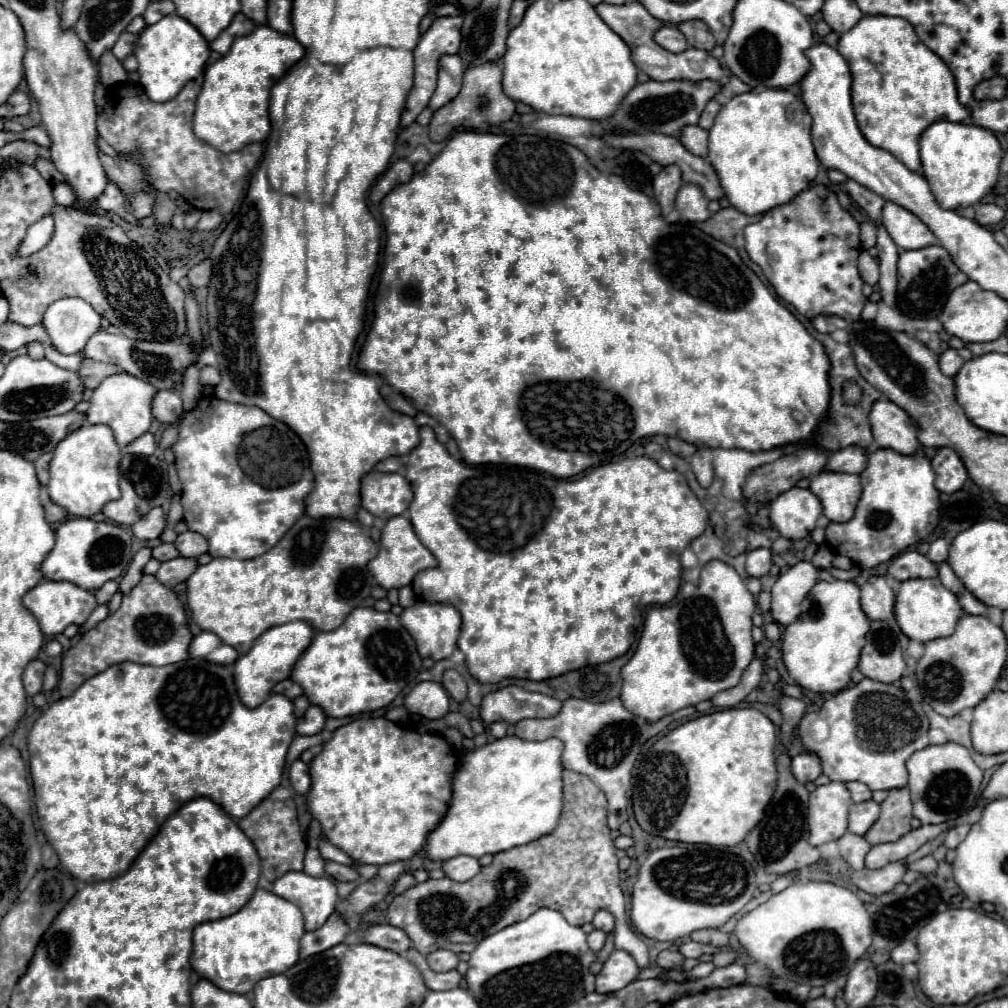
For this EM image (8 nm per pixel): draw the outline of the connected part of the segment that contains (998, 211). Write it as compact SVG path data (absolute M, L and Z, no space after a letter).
M995 203L975 205L975 219L977 219L977 223L983 225L983 227L999 223L999 221L1003 219L1003 215L1005 215L1005 211L1003 211L999 205L995 205Z

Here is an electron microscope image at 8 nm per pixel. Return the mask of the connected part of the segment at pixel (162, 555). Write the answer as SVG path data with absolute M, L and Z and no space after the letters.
M161 543L159 547L155 547L153 549L153 557L157 559L157 561L169 561L169 559L175 559L175 557L179 557L179 551L175 549L175 545L173 543Z

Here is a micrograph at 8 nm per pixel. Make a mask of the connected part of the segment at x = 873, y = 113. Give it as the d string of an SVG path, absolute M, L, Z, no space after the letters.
M867 15L851 31L841 35L837 49L849 61L853 75L851 99L861 133L871 145L895 155L907 169L921 169L919 135L923 129L941 119L961 123L969 117L969 111L957 99L949 67L919 41L909 21Z

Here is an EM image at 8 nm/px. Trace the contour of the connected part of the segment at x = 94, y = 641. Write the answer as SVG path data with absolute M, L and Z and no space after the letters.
M143 575L141 581L123 597L121 607L107 619L99 621L93 629L85 631L77 645L73 645L61 663L61 697L71 695L89 677L105 671L111 665L133 661L141 665L171 665L187 657L191 631L187 617L177 595L163 587L153 575Z

